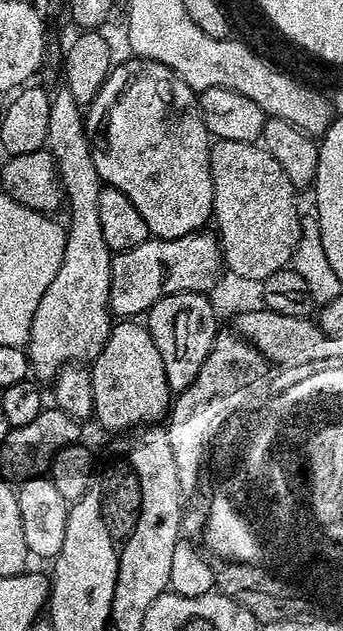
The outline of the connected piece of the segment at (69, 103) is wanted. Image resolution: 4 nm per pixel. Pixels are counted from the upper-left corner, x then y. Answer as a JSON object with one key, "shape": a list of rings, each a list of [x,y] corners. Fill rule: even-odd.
{"shape":[[[57,87],[55,91],[53,89],[49,101],[50,118],[47,122],[45,145],[57,164],[57,174],[61,177],[61,188],[65,190],[67,209],[69,205],[69,221],[67,220],[63,263],[59,263],[59,271],[55,271],[55,279],[51,279],[47,291],[43,291],[43,299],[39,299],[39,307],[35,307],[35,319],[31,319],[29,332],[27,346],[29,367],[32,376],[38,382],[45,381],[45,383],[52,382],[66,365],[92,363],[103,351],[111,328],[109,291],[113,262],[113,253],[103,239],[103,227],[99,224],[99,195],[103,182],[95,171],[95,163],[91,159],[82,106],[77,105],[71,91],[63,87]]]}

